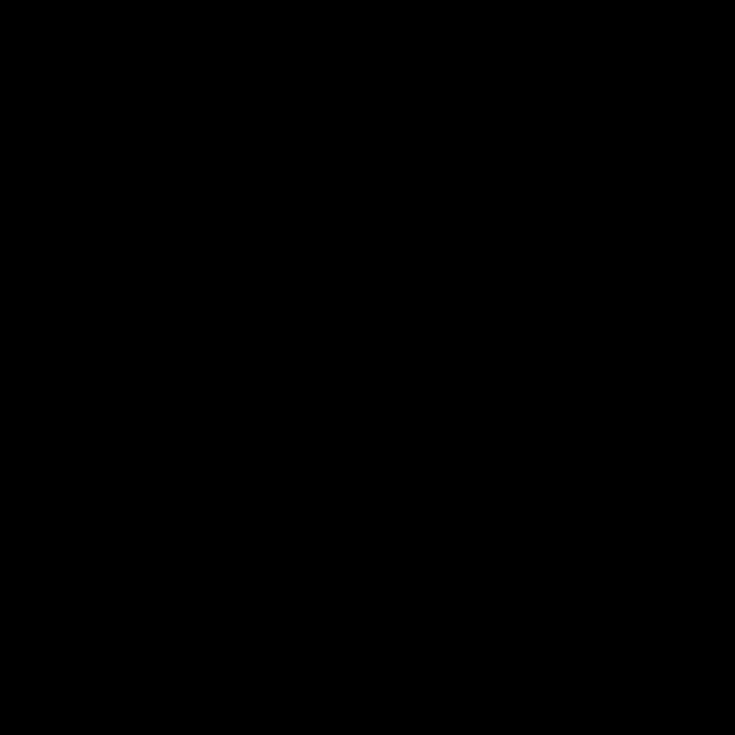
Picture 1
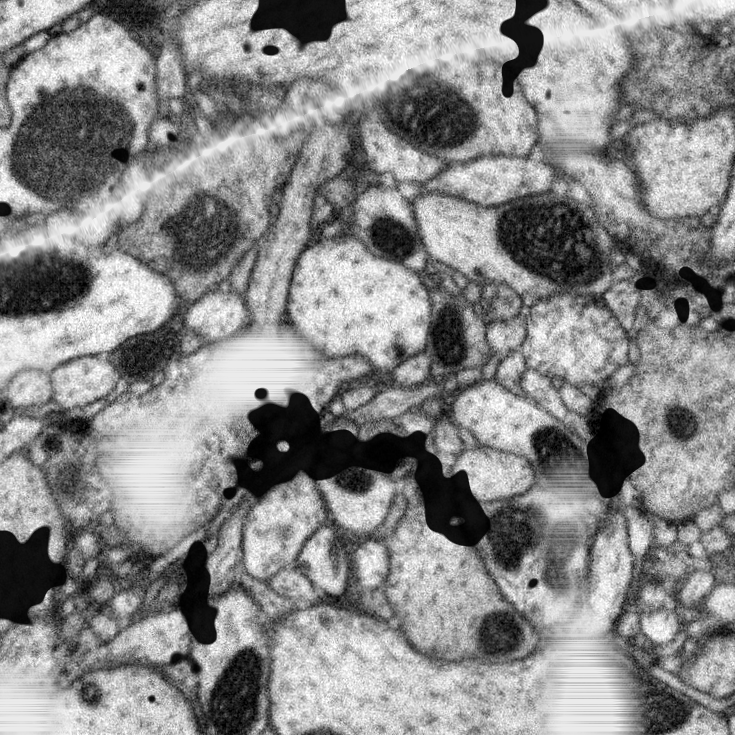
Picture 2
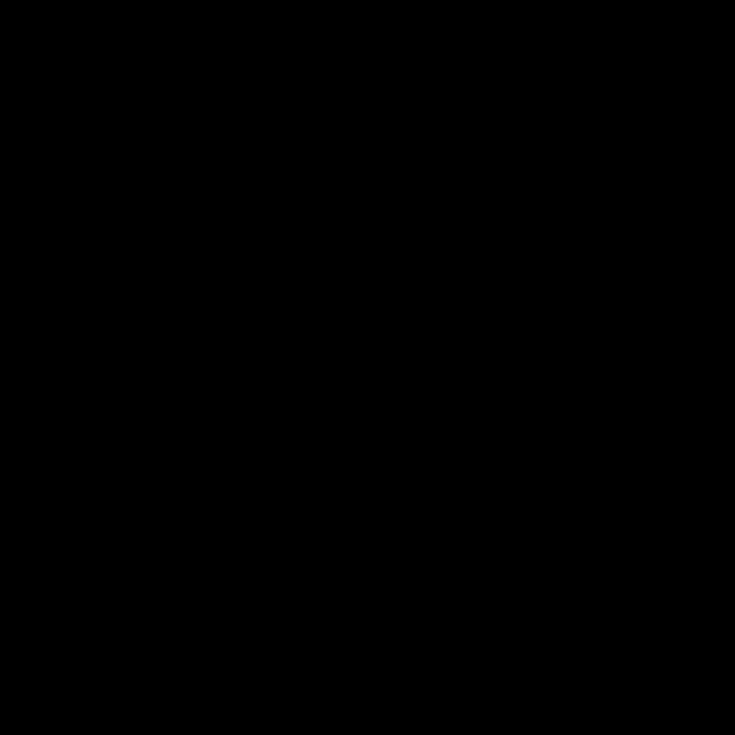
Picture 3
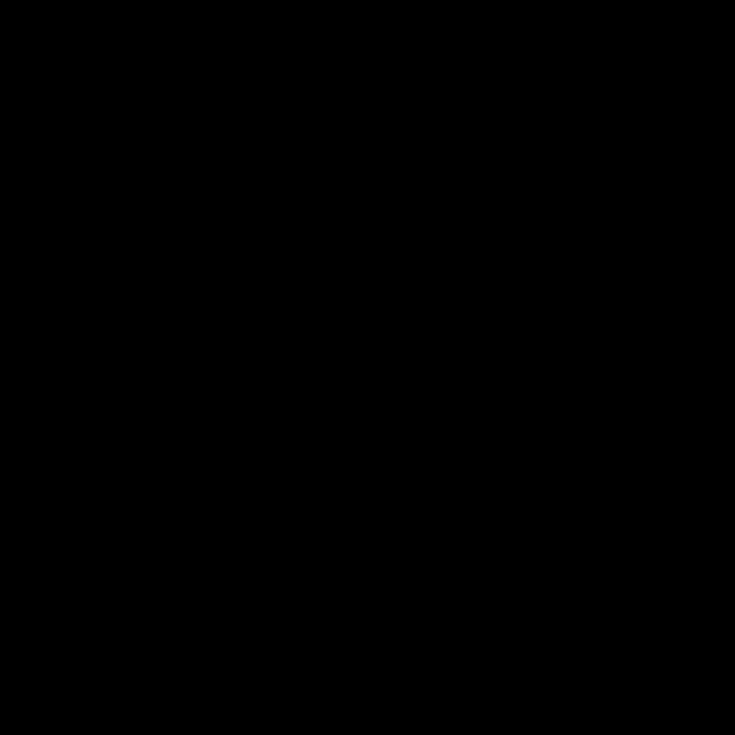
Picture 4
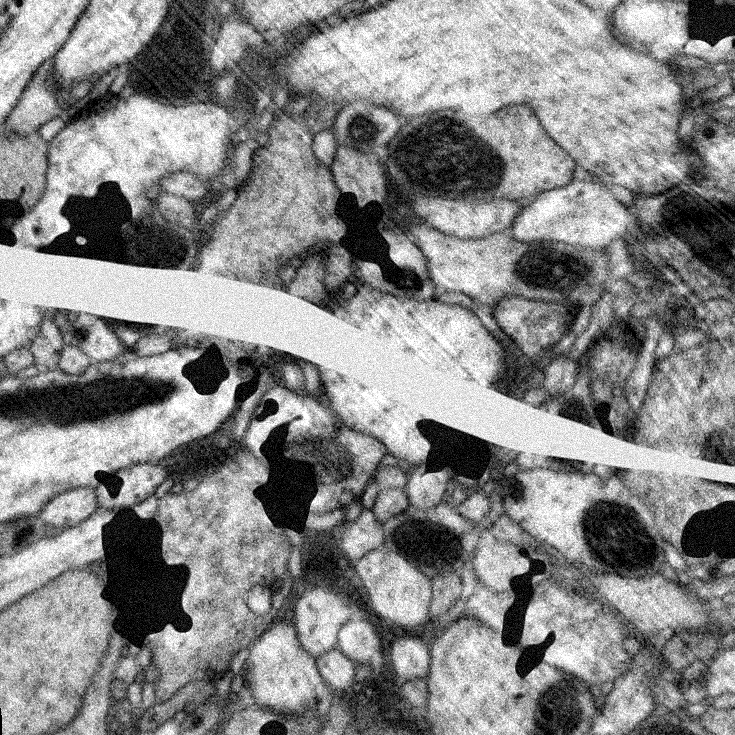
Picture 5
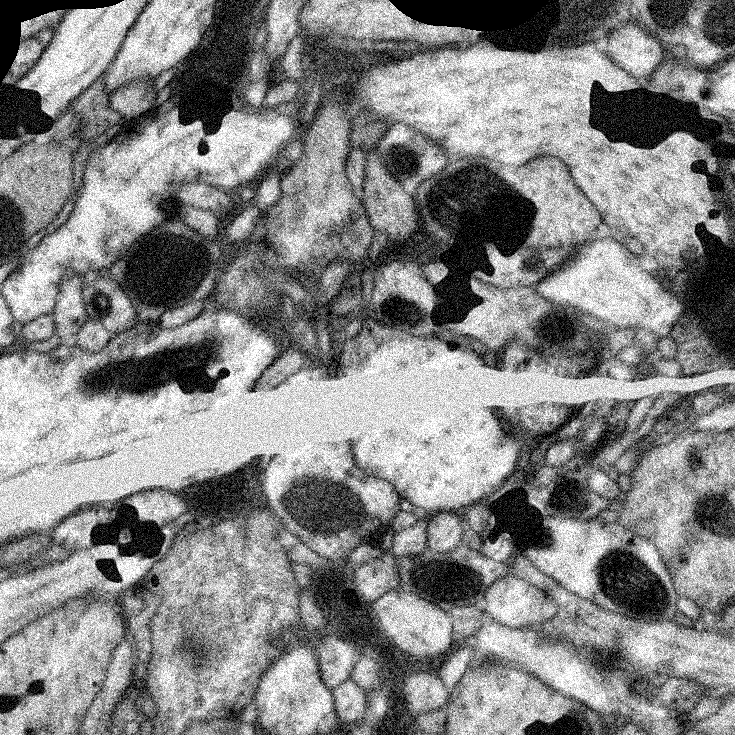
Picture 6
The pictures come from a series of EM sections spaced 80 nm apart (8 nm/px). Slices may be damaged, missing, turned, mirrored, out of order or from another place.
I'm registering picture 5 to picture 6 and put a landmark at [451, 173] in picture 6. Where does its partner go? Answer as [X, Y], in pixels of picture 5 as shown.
[416, 128]

